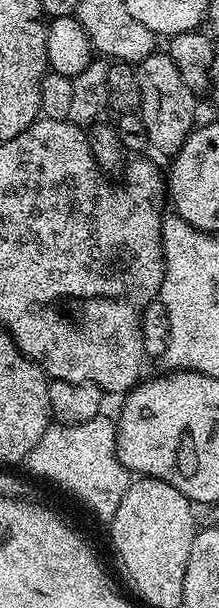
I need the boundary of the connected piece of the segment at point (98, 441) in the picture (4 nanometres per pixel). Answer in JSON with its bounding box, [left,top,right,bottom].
[24,413,132,521]

